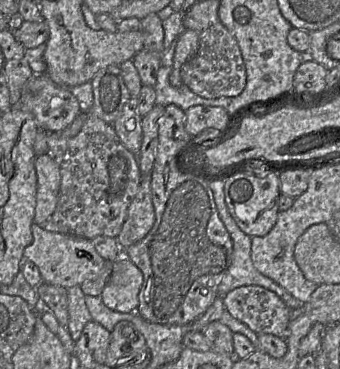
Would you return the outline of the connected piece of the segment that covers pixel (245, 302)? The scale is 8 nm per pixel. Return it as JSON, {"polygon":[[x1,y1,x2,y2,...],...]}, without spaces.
{"polygon":[[243,286,223,298,225,310,256,334,287,336,291,310,274,292,261,286]]}

